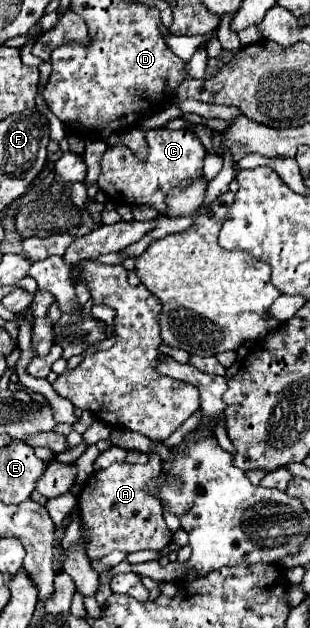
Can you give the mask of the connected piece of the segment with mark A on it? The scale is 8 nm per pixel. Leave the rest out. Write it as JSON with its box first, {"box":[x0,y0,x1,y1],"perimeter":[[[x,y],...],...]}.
{"box":[77,453,172,559],"perimeter":[[[150,453],[150,461],[144,465],[112,463],[108,469],[92,473],[83,485],[77,499],[82,527],[86,533],[86,555],[100,559],[112,551],[162,551],[172,541],[172,531],[162,517],[162,503],[156,493],[148,491],[148,483],[160,477],[162,461],[156,453]]]}

